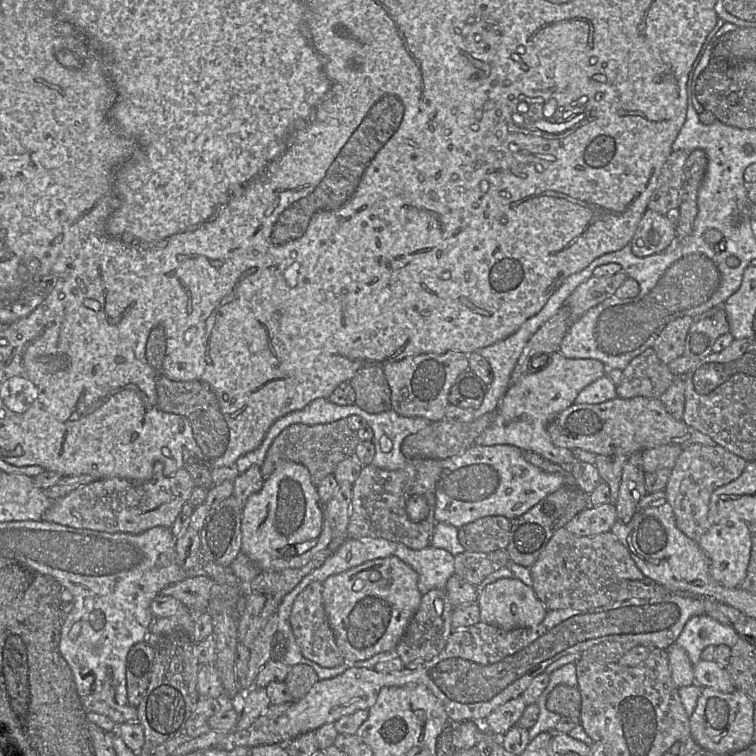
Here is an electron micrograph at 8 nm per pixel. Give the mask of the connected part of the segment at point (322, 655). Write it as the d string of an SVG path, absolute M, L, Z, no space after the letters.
M313 582L296 597L290 614L290 624L301 654L306 659L322 667L333 668L346 661L337 646L333 630L325 612L322 591L323 583Z

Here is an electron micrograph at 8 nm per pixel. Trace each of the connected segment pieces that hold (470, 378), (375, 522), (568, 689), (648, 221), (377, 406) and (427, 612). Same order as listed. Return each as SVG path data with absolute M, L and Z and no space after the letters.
M471 370L461 373L450 389L448 400L453 406L477 410L485 397L488 386Z
M410 459L405 467L394 471L363 466L353 484L348 538L383 538L413 550L429 546L436 524L435 487L440 473L441 460L435 459Z
M578 683L576 686L557 685L547 698L546 707L549 711L580 723L581 693Z
M648 209L630 245L635 256L647 257L668 250L676 240L676 227L672 216Z
M381 367L358 369L350 383L355 391L355 404L362 410L377 414L392 409L391 390Z
M432 589L422 595L419 608L395 648L405 666L414 666L429 661L441 653L453 631L451 625L453 609L454 607L443 589Z

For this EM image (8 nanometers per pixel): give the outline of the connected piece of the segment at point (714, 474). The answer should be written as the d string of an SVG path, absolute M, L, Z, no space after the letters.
M691 444L679 455L665 488L672 507L676 526L689 538L699 542L711 527L708 519L712 493L733 480L744 471L747 461L720 445Z

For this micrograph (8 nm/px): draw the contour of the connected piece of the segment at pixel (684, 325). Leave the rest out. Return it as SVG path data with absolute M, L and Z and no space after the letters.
M713 308L700 315L684 316L668 323L653 344L658 358L668 365L684 354L685 341L691 325L705 317L713 315L718 308Z

